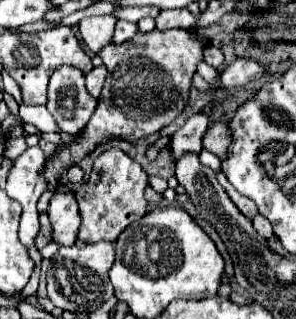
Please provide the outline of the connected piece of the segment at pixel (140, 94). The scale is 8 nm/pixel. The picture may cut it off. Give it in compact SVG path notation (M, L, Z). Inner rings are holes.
M151 30L147 34L137 32L131 40L103 50L101 60L107 66L107 80L99 96L99 104L87 130L79 134L73 144L57 148L47 160L47 180L49 190L57 188L57 178L63 168L73 166L85 154L95 150L95 146L113 138L143 138L169 126L189 104L191 80L195 76L197 64L203 60L203 50L211 42L189 30Z

